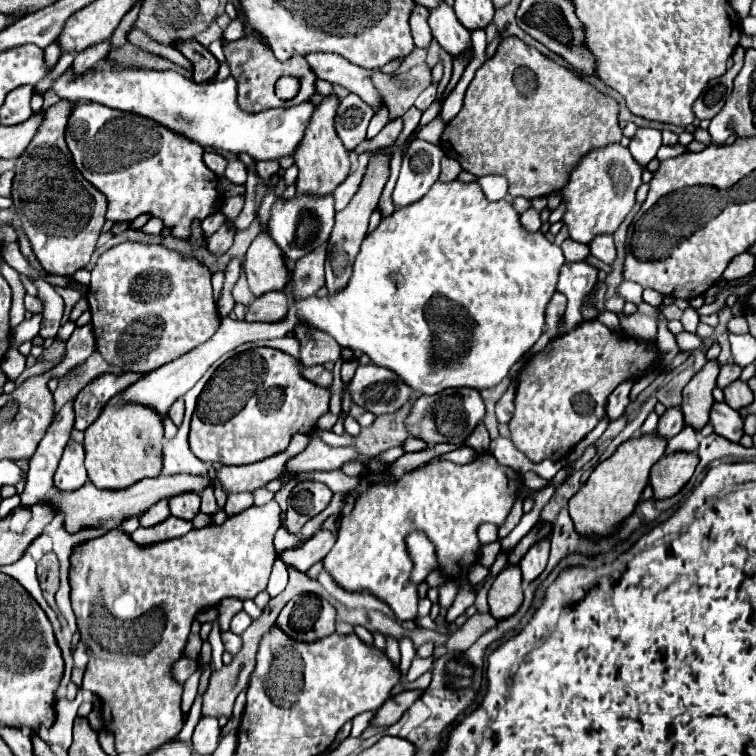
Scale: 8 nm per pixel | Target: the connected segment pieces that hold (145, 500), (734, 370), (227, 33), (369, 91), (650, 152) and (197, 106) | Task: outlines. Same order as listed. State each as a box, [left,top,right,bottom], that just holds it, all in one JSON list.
[[48,474,228,534],[716,362,742,390],[222,20,244,42],[306,52,384,112],[630,128,662,168],[52,58,314,160]]

